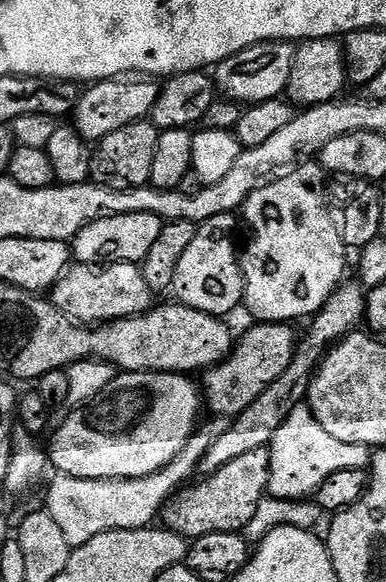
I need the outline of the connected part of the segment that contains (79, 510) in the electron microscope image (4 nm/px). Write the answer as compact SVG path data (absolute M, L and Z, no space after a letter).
M212 415L198 427L186 442L185 448L163 469L143 478L102 478L100 481L88 478L70 478L67 475L55 477L47 492L45 509L53 516L65 535L65 540L74 548L93 540L101 532L115 530L142 530L150 527L162 513L168 500L198 471L199 464L210 445L222 437L231 426L231 418Z

